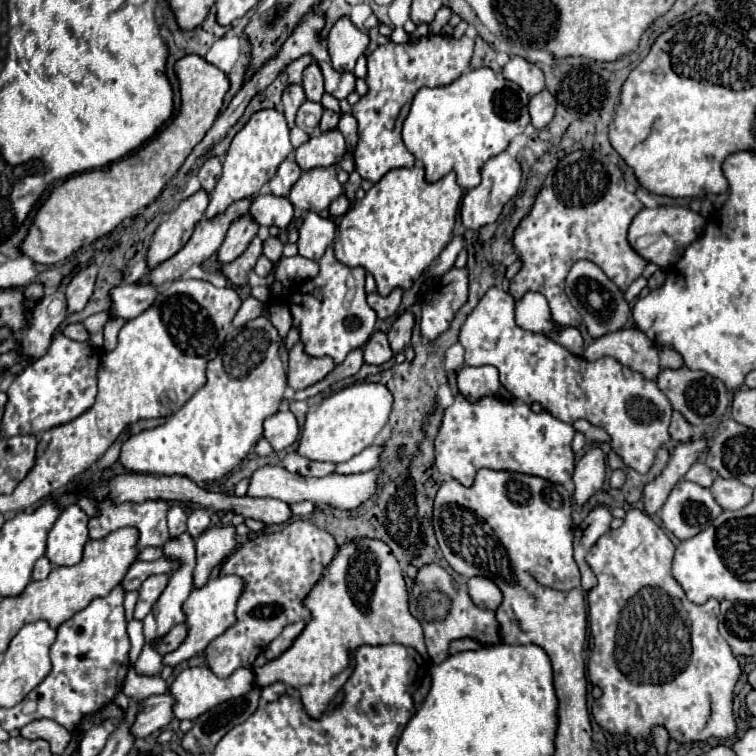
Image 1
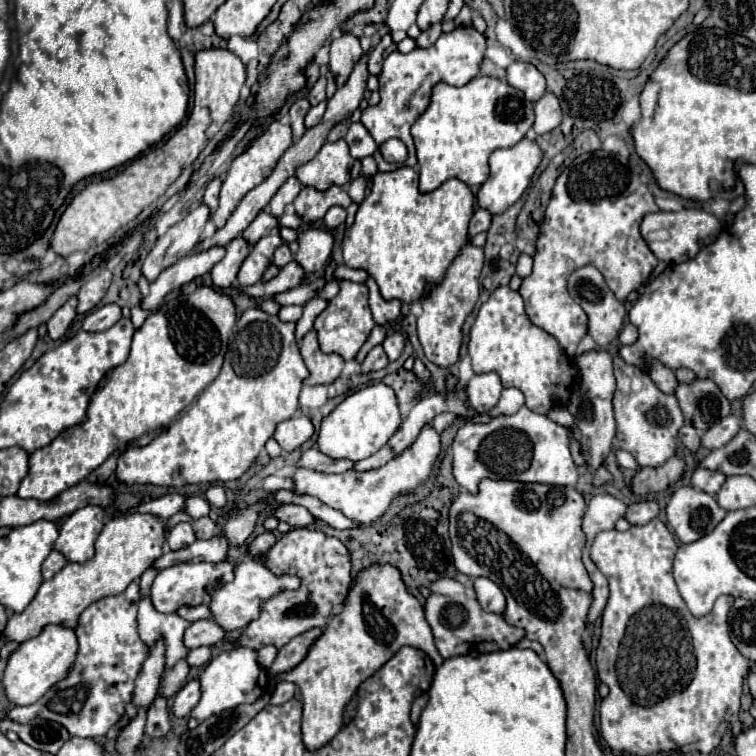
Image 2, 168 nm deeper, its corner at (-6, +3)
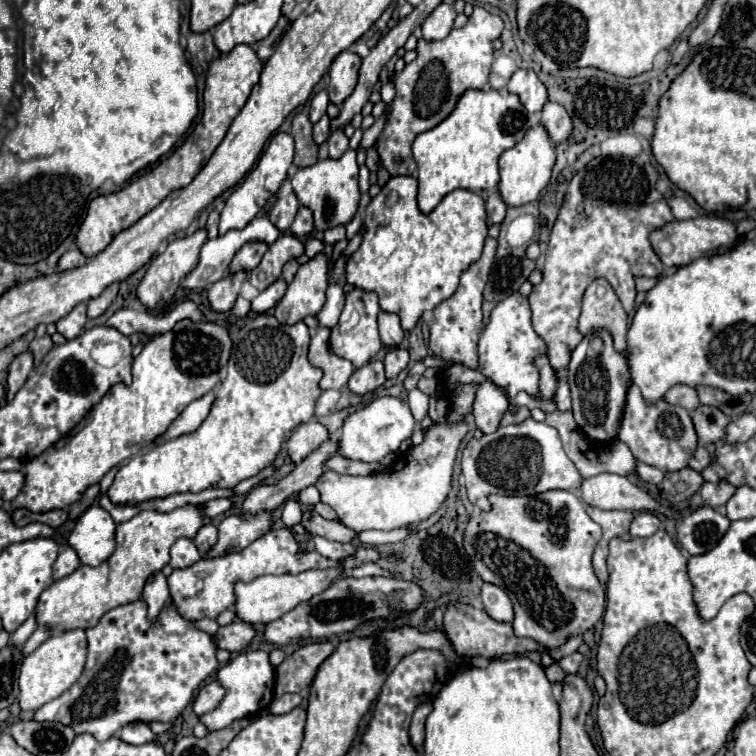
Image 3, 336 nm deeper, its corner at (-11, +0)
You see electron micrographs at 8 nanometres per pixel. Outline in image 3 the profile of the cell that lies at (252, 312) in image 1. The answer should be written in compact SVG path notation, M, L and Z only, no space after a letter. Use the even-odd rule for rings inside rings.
M316 255L308 263L300 265L294 281L288 285L286 295L274 307L274 317L282 325L294 325L308 315L318 315L326 301L328 289L328 259Z

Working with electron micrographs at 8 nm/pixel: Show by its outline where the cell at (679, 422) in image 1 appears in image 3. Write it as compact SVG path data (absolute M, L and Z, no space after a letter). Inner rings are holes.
M698 447L696 453L694 453L694 457L692 457L692 461L690 461L690 467L700 473L700 471L706 469L708 465L710 465L710 455L708 455L708 451L706 451L704 447Z

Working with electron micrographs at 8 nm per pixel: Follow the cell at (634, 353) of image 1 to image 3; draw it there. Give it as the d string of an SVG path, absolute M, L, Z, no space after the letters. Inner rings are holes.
M674 385L666 395L664 395L664 401L672 403L672 405L680 405L684 407L686 411L694 411L698 409L700 405L700 399L696 395L696 391L692 387L686 387L686 385Z

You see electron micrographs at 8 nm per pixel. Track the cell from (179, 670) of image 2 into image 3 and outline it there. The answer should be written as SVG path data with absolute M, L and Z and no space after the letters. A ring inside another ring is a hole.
M138 599L134 603L108 611L96 627L86 629L88 661L82 677L72 685L72 689L40 707L36 711L36 721L60 721L64 725L72 725L76 733L92 733L98 741L106 741L124 725L134 721L176 721L186 705L192 703L198 687L218 669L218 647L214 643L214 637L196 629L192 621L184 619L174 603L170 603L166 609L170 609L170 617L162 615L152 621L146 615L144 601Z

